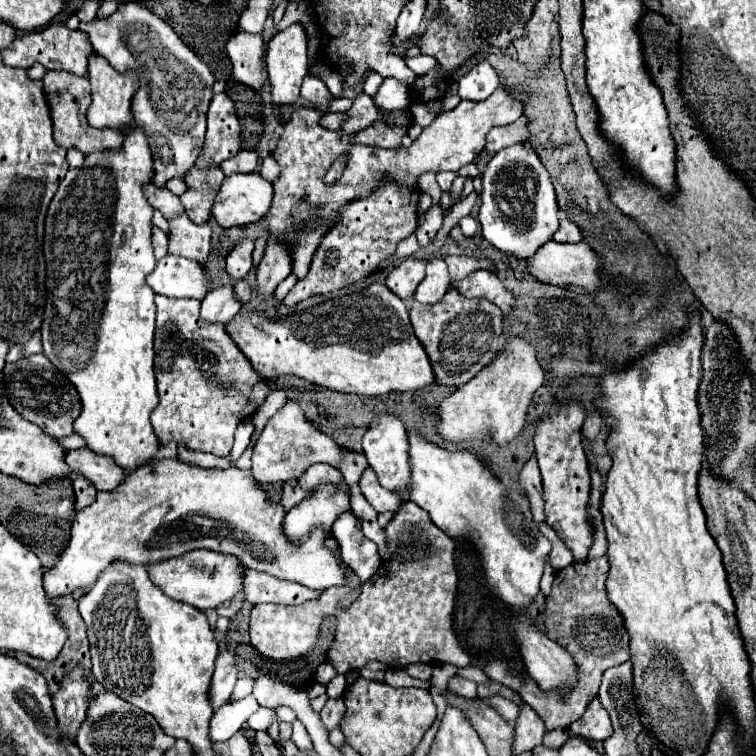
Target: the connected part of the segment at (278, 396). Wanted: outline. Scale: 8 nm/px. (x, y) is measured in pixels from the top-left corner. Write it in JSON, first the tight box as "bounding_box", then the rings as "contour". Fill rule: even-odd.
{"bounding_box":[251,389,286,442],"contour":[[[276,389],[276,391],[272,391],[272,393],[268,395],[266,403],[256,411],[256,415],[254,415],[254,419],[252,419],[252,423],[254,423],[254,434],[251,440],[254,442],[258,440],[264,429],[264,425],[266,425],[266,421],[268,421],[284,403],[286,403],[286,393],[280,391],[280,389]]]}

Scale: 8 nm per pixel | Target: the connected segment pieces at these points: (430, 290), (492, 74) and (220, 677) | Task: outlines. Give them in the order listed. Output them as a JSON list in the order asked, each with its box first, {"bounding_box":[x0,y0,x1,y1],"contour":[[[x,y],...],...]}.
[{"bounding_box":[414,257,450,303],"contour":[[[434,257],[426,265],[426,277],[418,285],[414,299],[420,301],[420,303],[438,303],[442,299],[442,295],[446,293],[448,283],[450,283],[450,275],[448,275],[444,259]]]},{"bounding_box":[458,61,500,101],"contour":[[[482,61],[458,81],[458,95],[468,101],[484,101],[496,91],[498,85],[500,77],[496,75],[496,71],[488,61]]]},{"bounding_box":[210,649,236,709],"contour":[[[224,649],[224,651],[218,653],[214,681],[212,681],[212,691],[210,691],[210,701],[212,701],[214,709],[218,709],[218,707],[228,703],[234,685],[236,685],[234,655],[228,649]]]}]

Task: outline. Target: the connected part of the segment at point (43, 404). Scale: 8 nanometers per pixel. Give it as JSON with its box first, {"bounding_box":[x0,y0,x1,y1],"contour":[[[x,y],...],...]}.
{"bounding_box":[4,353,82,437],"contour":[[[40,353],[4,367],[6,391],[12,407],[30,423],[36,423],[52,437],[68,437],[74,433],[74,419],[82,411],[82,401],[74,385]]]}

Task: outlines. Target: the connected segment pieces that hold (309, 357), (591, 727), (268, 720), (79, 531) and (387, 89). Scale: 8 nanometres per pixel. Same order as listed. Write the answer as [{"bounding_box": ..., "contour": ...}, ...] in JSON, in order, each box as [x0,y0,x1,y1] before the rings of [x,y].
[{"bounding_box":[224,283,434,395],"contour":[[[380,283],[326,299],[300,315],[294,313],[278,321],[268,319],[262,311],[238,313],[224,329],[266,379],[292,375],[332,391],[356,395],[416,391],[434,383],[428,355],[412,335],[408,309],[402,299]]]},{"bounding_box":[568,697,612,741],"contour":[[[598,697],[588,705],[586,713],[576,723],[570,723],[568,731],[572,735],[578,735],[578,737],[584,737],[590,741],[602,741],[612,733],[610,717]]]},{"bounding_box":[248,707,276,733],"contour":[[[260,707],[260,709],[248,719],[248,725],[250,725],[250,729],[254,729],[254,731],[266,731],[266,733],[268,733],[268,727],[272,725],[274,719],[276,719],[276,711]]]},{"bounding_box":[44,457,352,599],"contour":[[[180,457],[154,461],[146,467],[138,467],[138,471],[132,471],[116,491],[98,493],[92,505],[76,513],[70,545],[62,553],[58,565],[46,571],[44,589],[48,599],[62,597],[78,587],[94,585],[98,575],[102,575],[110,563],[158,563],[162,559],[184,555],[192,549],[210,549],[224,555],[234,555],[248,569],[264,571],[278,579],[296,581],[318,591],[346,583],[348,571],[352,569],[338,561],[338,555],[324,543],[326,539],[334,537],[332,529],[314,529],[310,531],[308,541],[290,543],[282,531],[284,515],[286,509],[280,503],[268,499],[266,491],[254,481],[250,469],[238,469],[236,465],[230,465],[228,469],[204,469],[190,465]]]},{"bounding_box":[372,79,410,111],"contour":[[[384,79],[376,95],[372,95],[372,101],[380,111],[396,111],[410,105],[406,87],[396,79]]]}]

